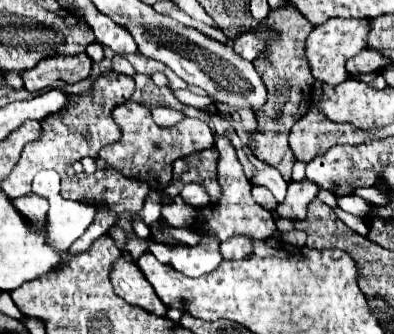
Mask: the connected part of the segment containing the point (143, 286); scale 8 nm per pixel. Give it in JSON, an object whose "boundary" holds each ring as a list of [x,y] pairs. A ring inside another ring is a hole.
{"boundary":[[[119,258],[113,264],[111,282],[113,282],[115,292],[125,302],[139,306],[155,316],[165,316],[167,306],[163,306],[163,302],[159,300],[159,296],[155,294],[155,290],[151,288],[147,278],[143,276],[143,272],[135,266],[135,262],[127,262],[127,260]]]}

